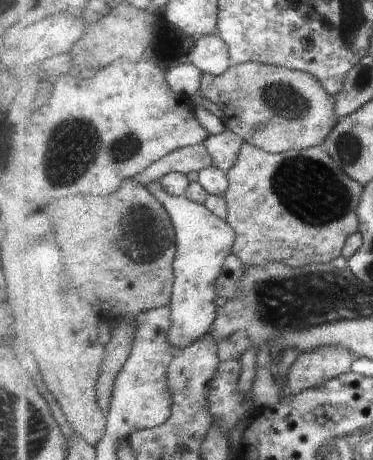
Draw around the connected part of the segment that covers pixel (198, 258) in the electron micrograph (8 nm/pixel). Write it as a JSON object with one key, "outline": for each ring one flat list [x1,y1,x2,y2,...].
{"outline":[[160,182,152,184,152,191,171,213,177,229,179,251,175,261,177,278,170,305,173,311,170,335,171,342,183,351,213,331,220,309,216,303,220,296,217,281,223,275,228,256,234,253,239,235,227,219,216,215,206,204,192,201,188,197,172,195]]}

